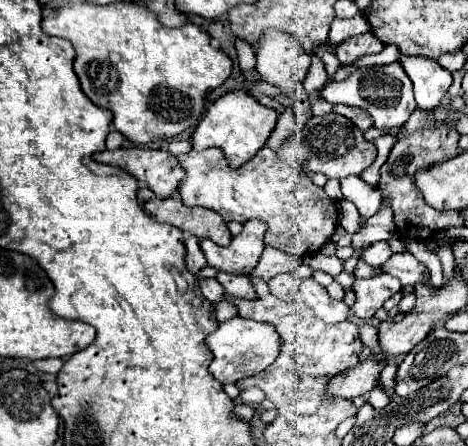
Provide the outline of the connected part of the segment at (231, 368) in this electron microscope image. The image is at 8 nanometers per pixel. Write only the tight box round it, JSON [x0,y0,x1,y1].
[206,317,282,385]

